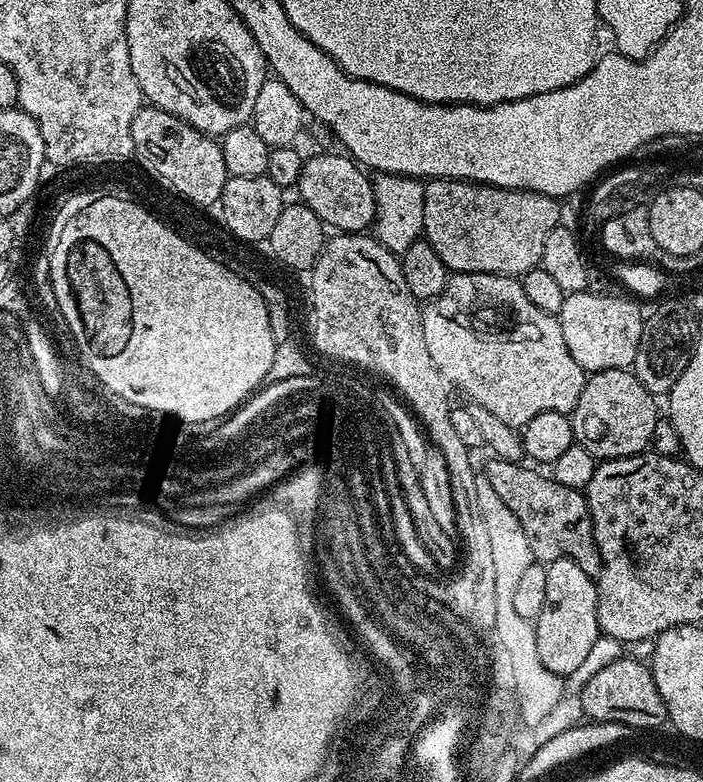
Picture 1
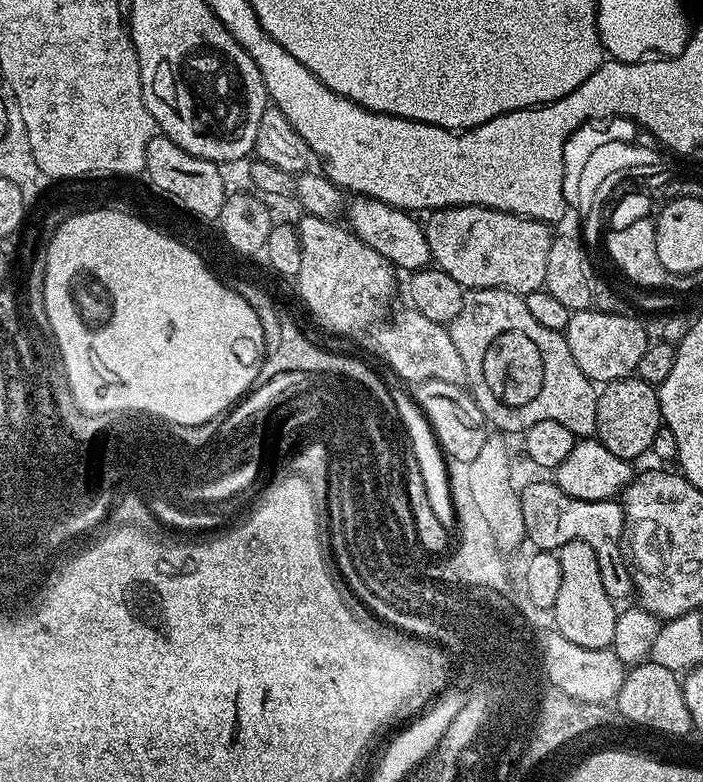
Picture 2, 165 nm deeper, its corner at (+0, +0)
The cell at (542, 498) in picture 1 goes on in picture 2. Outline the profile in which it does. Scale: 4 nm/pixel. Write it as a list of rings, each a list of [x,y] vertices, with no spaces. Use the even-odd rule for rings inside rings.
[[[551,479],[536,480],[525,488],[519,489],[522,506],[522,522],[527,543],[533,544],[536,550],[559,550],[566,542],[577,540],[586,542],[590,550],[594,550],[594,558],[598,558],[598,570],[602,573],[602,586],[606,586],[606,594],[610,594],[613,602],[621,602],[634,592],[632,569],[626,559],[624,538],[624,506],[623,503],[611,500],[583,500],[570,498],[566,490],[562,490]]]

